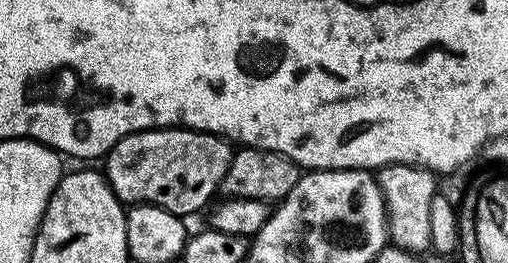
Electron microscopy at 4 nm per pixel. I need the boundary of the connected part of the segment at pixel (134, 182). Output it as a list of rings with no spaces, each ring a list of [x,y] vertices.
[[[138,130],[135,134],[126,134],[105,155],[105,177],[124,204],[147,203],[160,206],[170,214],[188,216],[197,213],[203,205],[206,207],[216,197],[215,190],[217,194],[223,185],[225,172],[229,172],[232,153],[233,146],[228,139],[205,134],[202,130]]]

